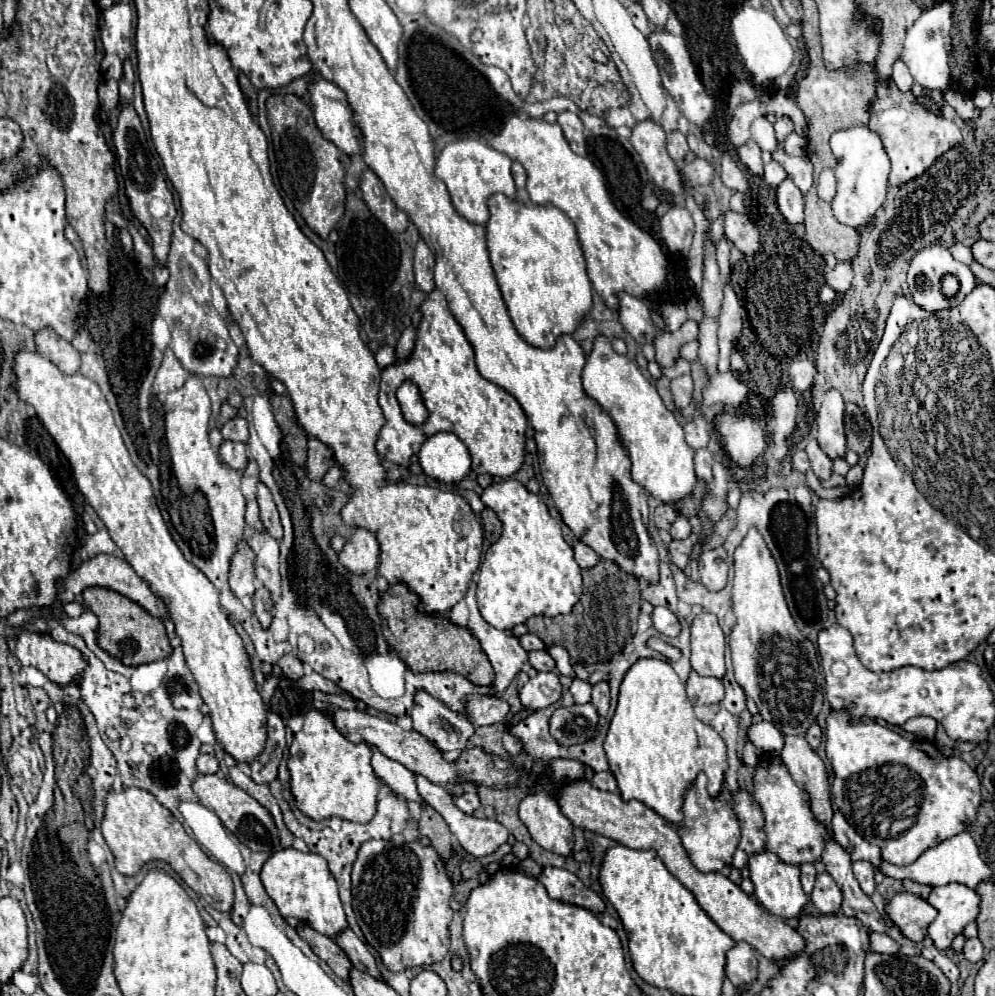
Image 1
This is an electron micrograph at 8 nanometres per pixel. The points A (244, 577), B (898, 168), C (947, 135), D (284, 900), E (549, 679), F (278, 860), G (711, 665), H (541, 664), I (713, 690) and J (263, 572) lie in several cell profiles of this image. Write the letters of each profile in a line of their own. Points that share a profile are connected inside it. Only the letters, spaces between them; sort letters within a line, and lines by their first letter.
A
B C
D F
E
G
H
I
J

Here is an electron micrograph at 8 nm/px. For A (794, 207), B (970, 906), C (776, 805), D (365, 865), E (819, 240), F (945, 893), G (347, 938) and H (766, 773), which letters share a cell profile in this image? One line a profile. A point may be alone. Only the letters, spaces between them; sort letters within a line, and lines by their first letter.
A
B F
C H
D
E
G

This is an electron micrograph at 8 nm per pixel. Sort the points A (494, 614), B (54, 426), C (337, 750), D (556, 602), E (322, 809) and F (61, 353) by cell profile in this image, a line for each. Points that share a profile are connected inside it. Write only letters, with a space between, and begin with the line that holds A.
A D
B
C E
F

